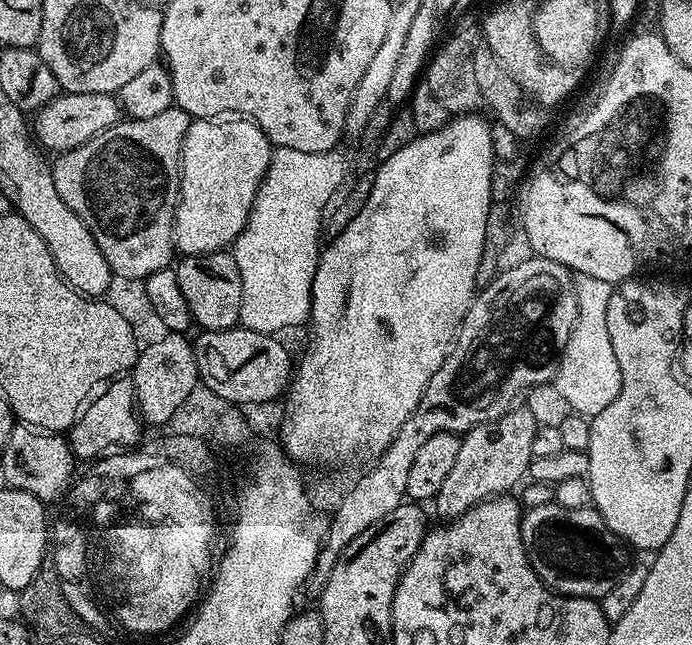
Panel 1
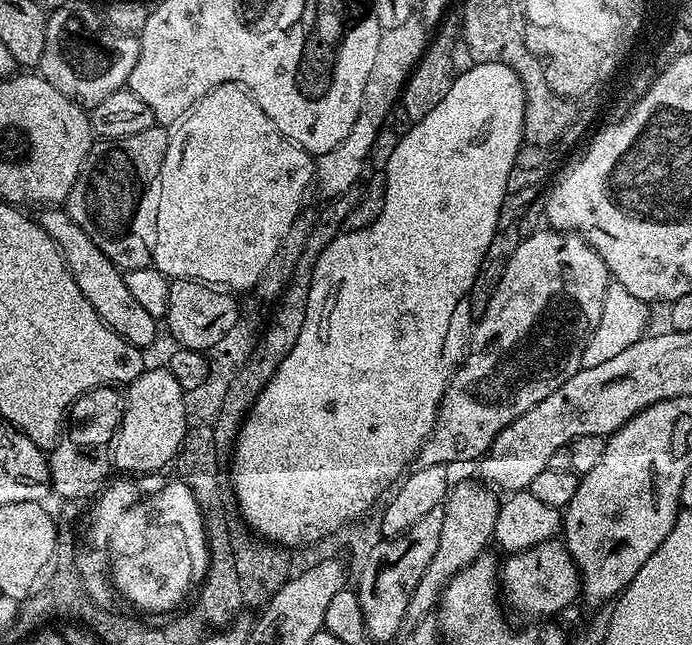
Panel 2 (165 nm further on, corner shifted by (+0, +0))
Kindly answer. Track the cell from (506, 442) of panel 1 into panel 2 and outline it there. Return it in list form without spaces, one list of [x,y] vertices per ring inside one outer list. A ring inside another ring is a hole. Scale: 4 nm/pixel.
[[[479,479],[460,480],[451,485],[447,500],[442,505],[442,535],[438,538],[438,550],[426,566],[426,574],[418,578],[418,586],[410,594],[407,619],[419,622],[439,605],[444,588],[466,566],[470,566],[480,555],[485,553],[487,544],[493,543],[494,522],[498,522],[500,500],[489,485]]]

